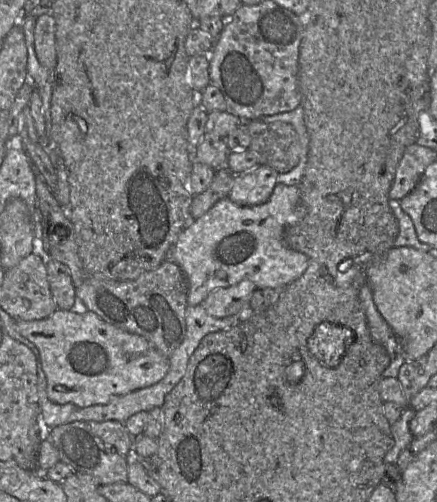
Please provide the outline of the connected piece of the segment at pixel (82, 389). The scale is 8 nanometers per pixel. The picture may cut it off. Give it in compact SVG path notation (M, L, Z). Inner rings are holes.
M56 309L55 312L42 320L16 321L17 331L35 345L39 352L40 363L46 377L48 399L56 404L74 404L77 407L89 407L92 405L106 404L110 400L120 397L138 389L149 387L164 378L170 368L169 358L157 351L144 337L123 331L101 319L97 314L84 309L73 312Z

